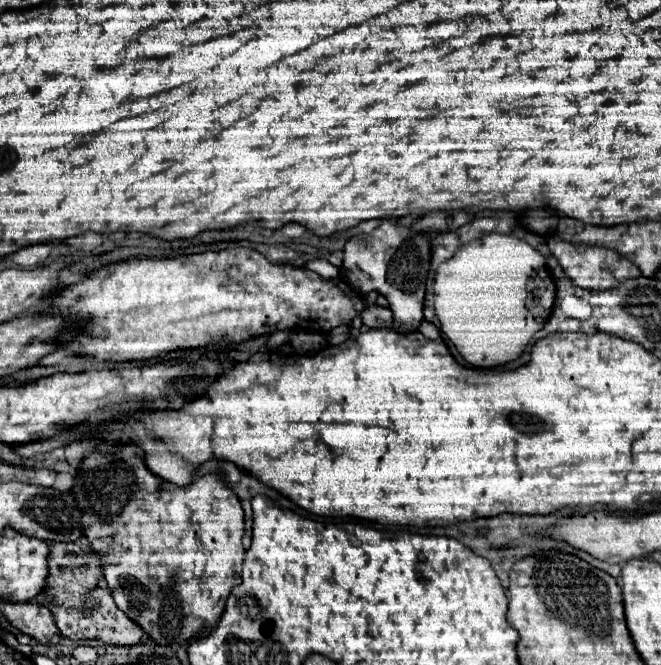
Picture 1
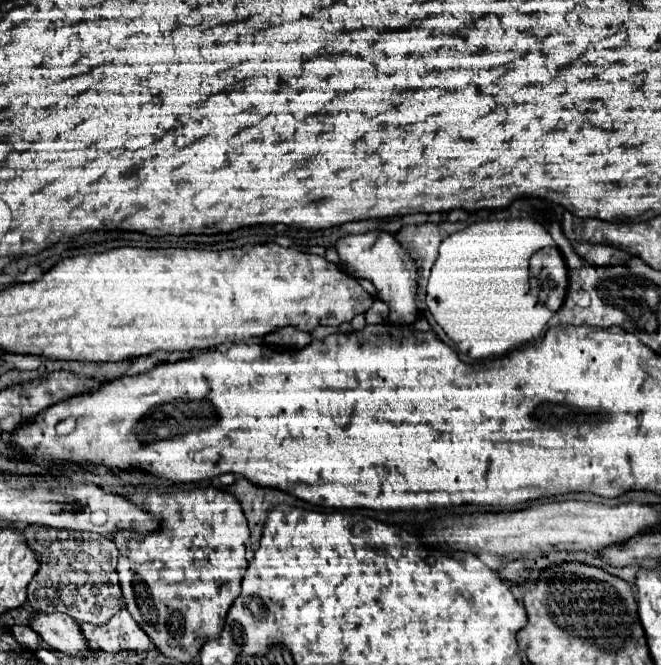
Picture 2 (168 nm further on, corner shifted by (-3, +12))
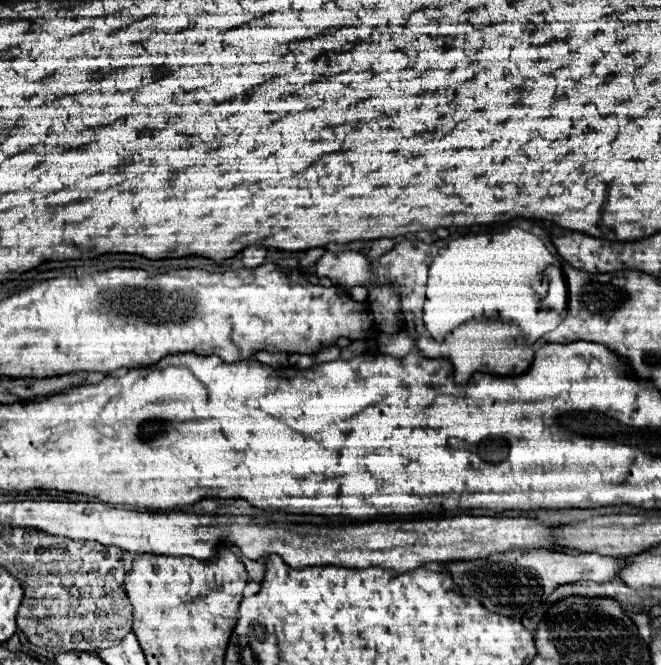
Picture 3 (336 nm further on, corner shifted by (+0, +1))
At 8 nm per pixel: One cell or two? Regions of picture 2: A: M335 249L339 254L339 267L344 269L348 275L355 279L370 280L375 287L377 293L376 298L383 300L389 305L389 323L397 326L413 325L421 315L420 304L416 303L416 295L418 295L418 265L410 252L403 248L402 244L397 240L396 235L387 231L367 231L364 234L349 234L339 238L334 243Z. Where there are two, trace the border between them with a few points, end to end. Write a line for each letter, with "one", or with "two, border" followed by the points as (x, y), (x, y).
A: one

